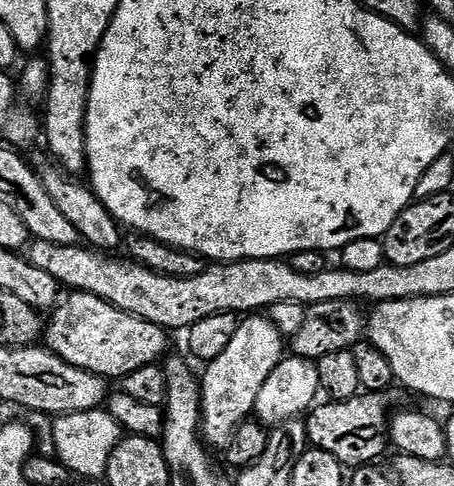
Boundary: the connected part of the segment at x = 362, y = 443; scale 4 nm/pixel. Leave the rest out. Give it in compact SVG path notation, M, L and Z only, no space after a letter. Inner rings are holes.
M359 393L348 401L333 400L315 405L305 419L306 436L309 445L316 450L332 452L343 467L357 468L379 461L378 457L388 450L388 423L392 409L386 403L385 393Z

